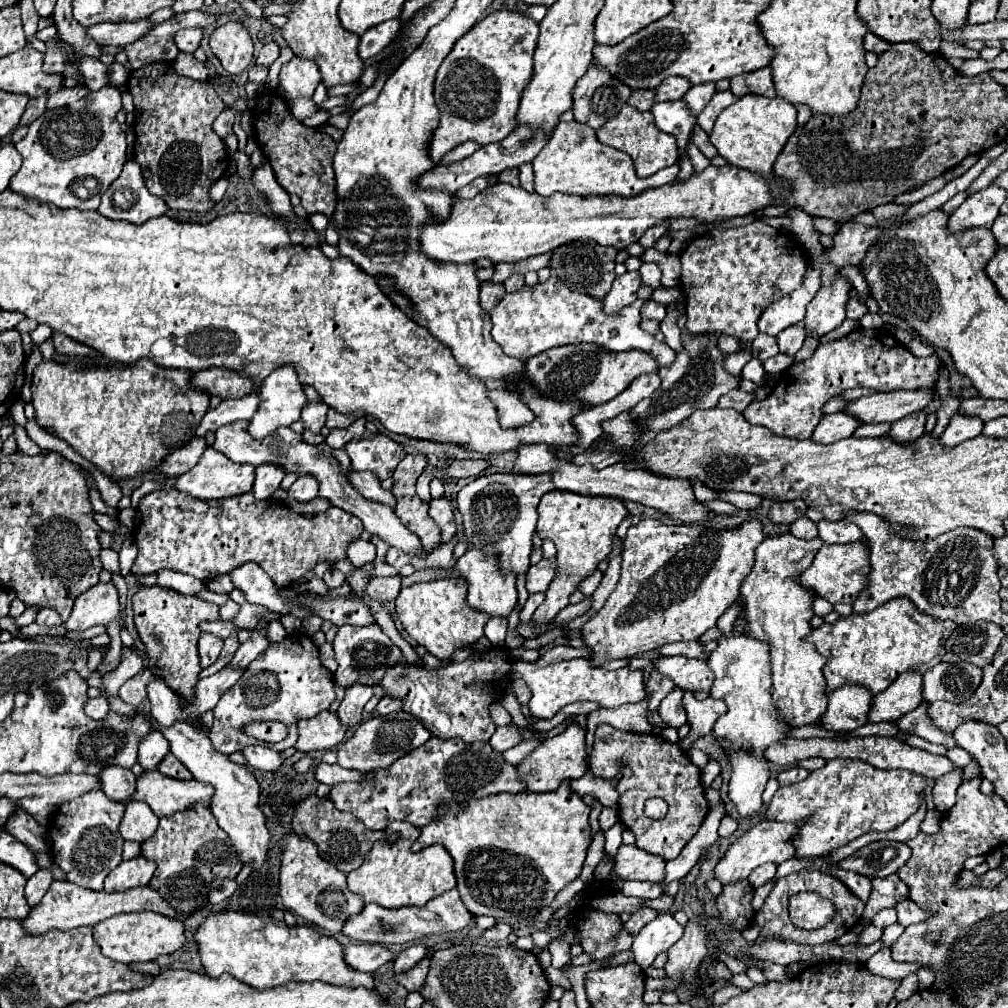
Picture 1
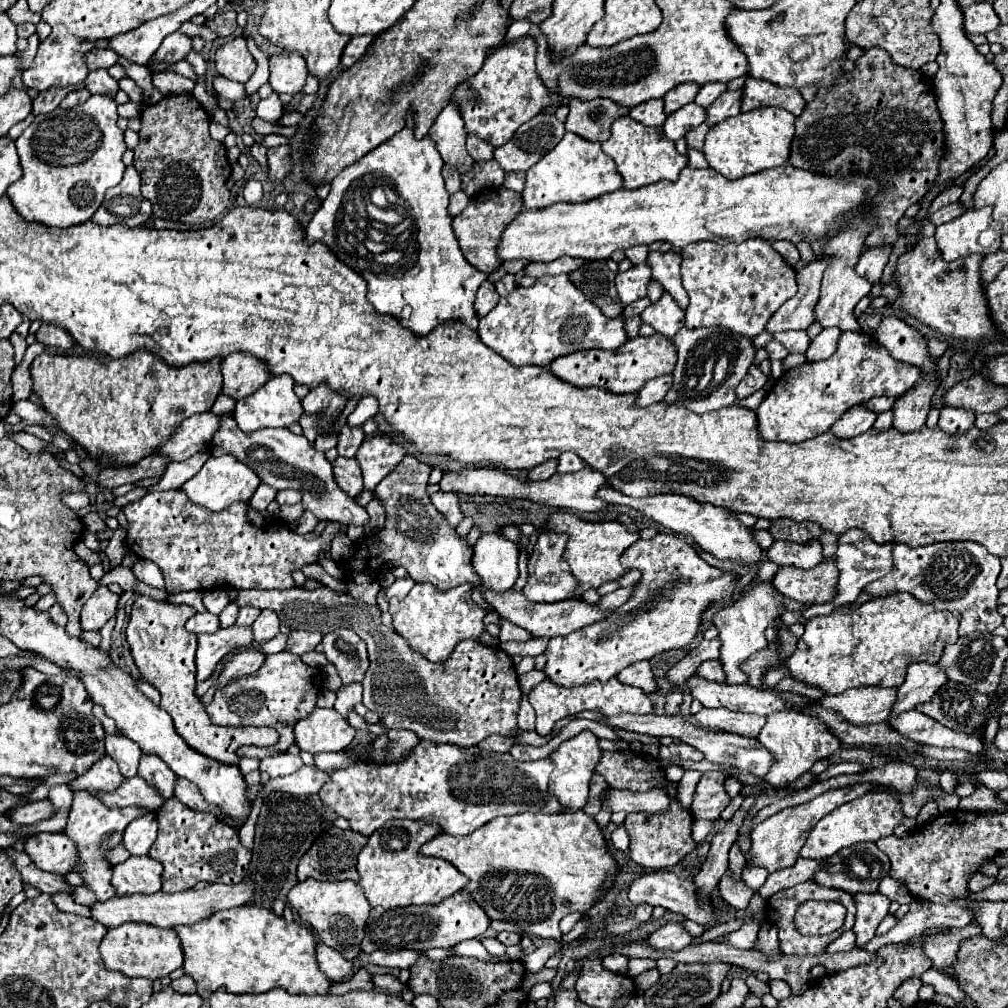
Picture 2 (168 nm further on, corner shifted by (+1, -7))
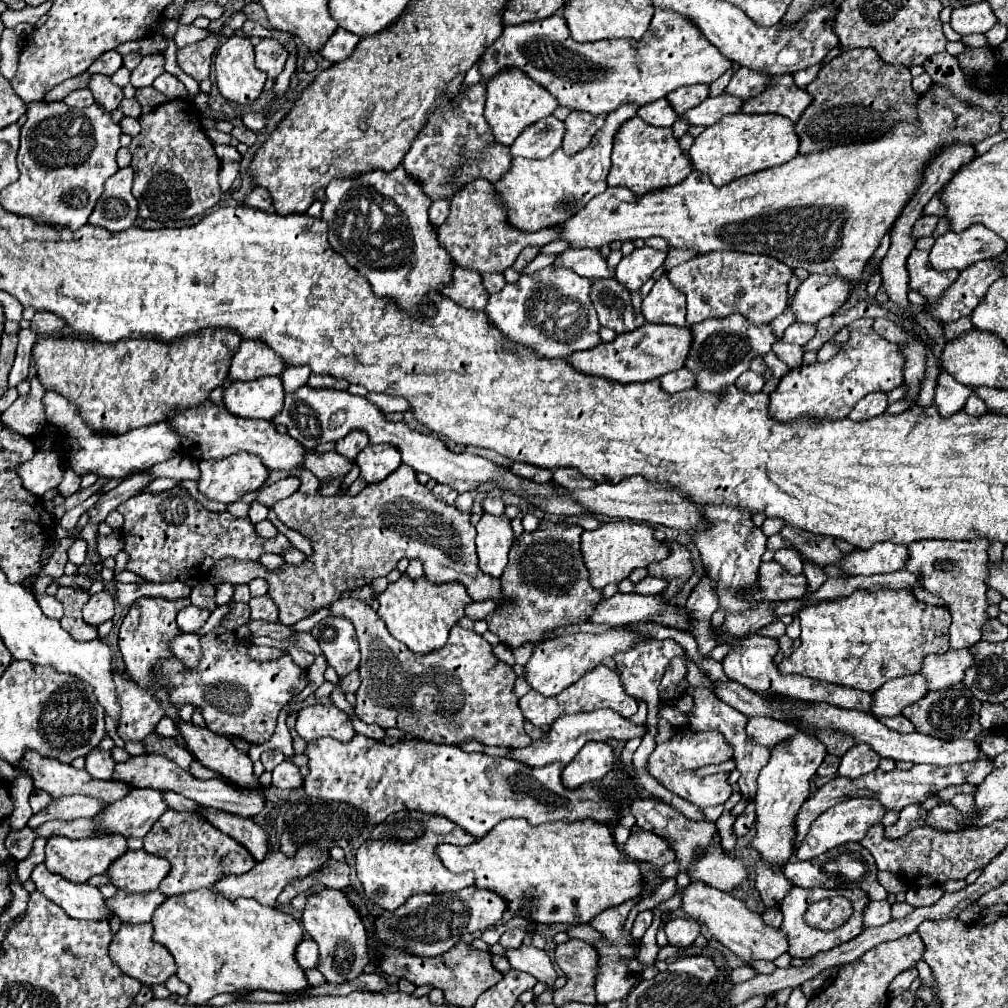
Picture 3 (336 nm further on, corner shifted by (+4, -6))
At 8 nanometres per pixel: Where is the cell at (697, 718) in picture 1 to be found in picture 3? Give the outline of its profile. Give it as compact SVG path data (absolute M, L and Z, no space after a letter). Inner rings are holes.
M748 718L748 722L746 722L746 736L752 742L762 744L766 748L776 746L778 742L790 738L794 732L798 732L796 726L778 722L774 718Z

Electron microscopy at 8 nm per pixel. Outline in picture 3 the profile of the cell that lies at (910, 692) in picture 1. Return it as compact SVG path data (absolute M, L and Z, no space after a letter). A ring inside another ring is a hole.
M948 650L946 654L930 654L922 664L920 674L928 682L928 690L942 690L958 684L964 678L964 670L974 664L968 650Z

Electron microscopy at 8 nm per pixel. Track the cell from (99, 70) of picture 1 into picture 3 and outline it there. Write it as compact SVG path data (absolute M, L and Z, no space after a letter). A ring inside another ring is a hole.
M92 74L88 88L92 90L96 104L100 104L108 112L116 110L118 102L124 98L122 96L122 88L120 86L114 86L110 82L110 76L104 76L104 74L100 74L100 76L98 74Z

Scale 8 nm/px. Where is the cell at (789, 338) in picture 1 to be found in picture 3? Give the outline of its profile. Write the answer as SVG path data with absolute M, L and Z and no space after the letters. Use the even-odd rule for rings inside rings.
M792 324L786 328L784 332L784 342L788 344L798 344L798 346L804 346L812 336L816 334L816 326L810 326L810 324Z

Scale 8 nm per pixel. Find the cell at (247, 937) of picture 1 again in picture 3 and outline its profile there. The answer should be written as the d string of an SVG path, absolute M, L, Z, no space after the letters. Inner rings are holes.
M200 888L166 898L166 902L154 912L152 940L166 946L178 964L178 978L188 984L190 1004L204 1004L222 992L240 990L270 990L270 992L300 992L308 986L302 966L294 958L294 948L304 938L300 924L286 912L266 908L250 898L238 898L234 902L218 896L212 888Z

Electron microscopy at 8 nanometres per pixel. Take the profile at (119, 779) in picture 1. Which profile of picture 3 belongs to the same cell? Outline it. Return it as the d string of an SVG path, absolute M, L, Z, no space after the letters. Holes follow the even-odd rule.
M92 748L90 754L86 754L86 772L96 780L110 780L114 774L114 766L116 762L106 750Z

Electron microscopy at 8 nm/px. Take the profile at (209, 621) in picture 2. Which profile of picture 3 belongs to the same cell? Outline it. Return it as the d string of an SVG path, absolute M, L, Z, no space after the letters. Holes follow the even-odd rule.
M188 606L188 608L182 608L178 612L178 626L180 626L182 632L198 632L206 624L208 616L210 616L208 610Z

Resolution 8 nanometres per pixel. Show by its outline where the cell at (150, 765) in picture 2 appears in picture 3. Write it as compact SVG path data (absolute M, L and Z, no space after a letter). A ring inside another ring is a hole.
M162 790L160 792L162 794L162 798L166 798L166 804L172 808L172 810L186 810L186 812L190 812L190 810L196 810L198 808L198 804L196 802L190 802L190 800L186 800L182 794L178 794L178 792L172 792L172 790Z

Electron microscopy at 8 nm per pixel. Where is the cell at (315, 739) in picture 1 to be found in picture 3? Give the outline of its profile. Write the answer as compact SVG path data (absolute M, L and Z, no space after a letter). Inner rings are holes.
M314 704L308 708L302 708L298 712L296 720L296 732L306 742L312 742L316 738L336 738L340 742L350 742L356 734L352 728L350 718L334 704Z

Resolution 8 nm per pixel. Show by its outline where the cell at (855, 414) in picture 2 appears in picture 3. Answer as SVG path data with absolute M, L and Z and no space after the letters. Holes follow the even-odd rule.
M872 392L868 396L864 396L854 408L852 412L848 414L850 420L868 420L868 418L874 418L878 414L882 414L888 406L888 400L886 400L886 394L884 392Z

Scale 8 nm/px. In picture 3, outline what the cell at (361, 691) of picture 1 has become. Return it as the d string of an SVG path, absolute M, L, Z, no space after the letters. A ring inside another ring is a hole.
M354 670L352 674L348 674L348 676L344 676L340 682L338 682L338 686L340 686L340 690L344 692L344 694L350 694L350 692L356 692L358 690L358 686L360 686L360 676L358 676L358 672Z

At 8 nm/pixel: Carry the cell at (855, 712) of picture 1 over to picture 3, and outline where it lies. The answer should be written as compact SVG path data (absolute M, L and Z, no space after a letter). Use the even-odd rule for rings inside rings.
M920 674L900 676L886 682L882 688L874 690L874 706L870 706L870 714L876 718L898 716L904 706L914 704L928 692L926 680Z

